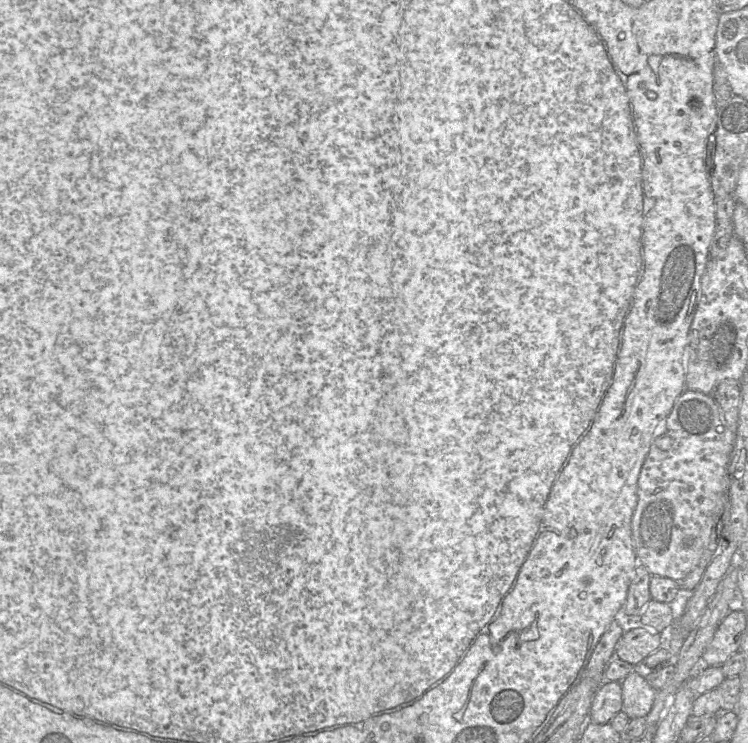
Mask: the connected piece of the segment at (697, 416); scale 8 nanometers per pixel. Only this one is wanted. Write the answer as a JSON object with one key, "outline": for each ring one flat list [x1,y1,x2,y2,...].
{"outline":[[684,390,654,435,637,479,631,533,637,565,644,566,651,576,663,576,679,582,697,565,715,520,724,512,732,445,732,431,727,428,712,396]]}

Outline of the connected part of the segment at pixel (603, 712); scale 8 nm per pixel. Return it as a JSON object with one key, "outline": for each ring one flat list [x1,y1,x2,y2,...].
{"outline":[[604,681,598,688,590,708,590,721,609,723,622,711,622,686,619,681]]}

